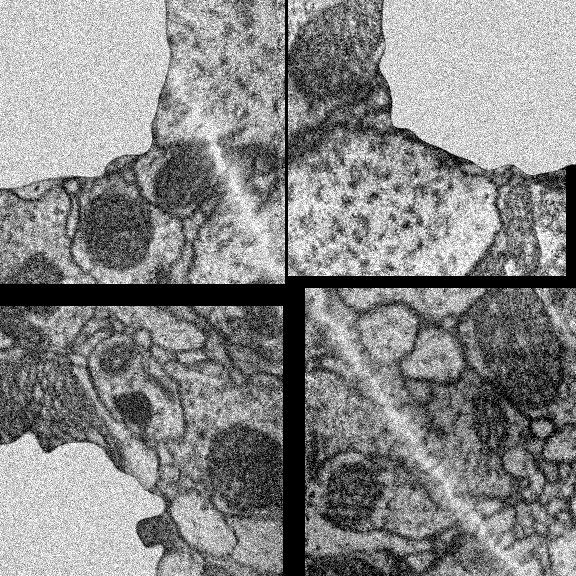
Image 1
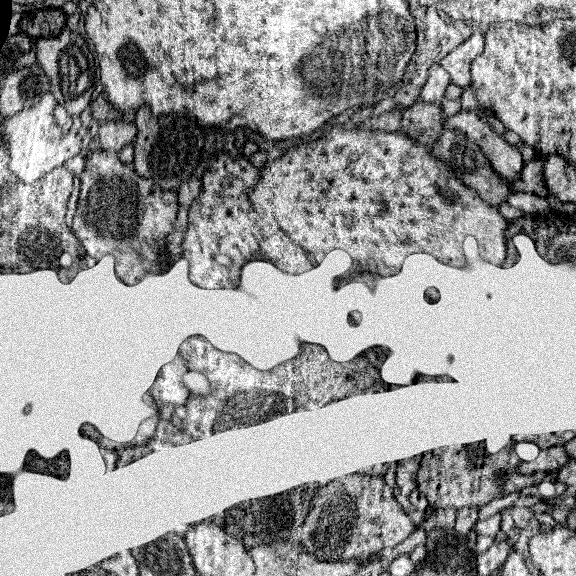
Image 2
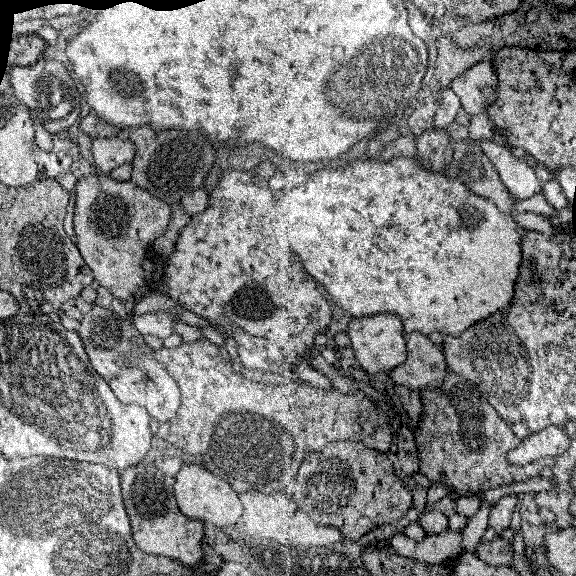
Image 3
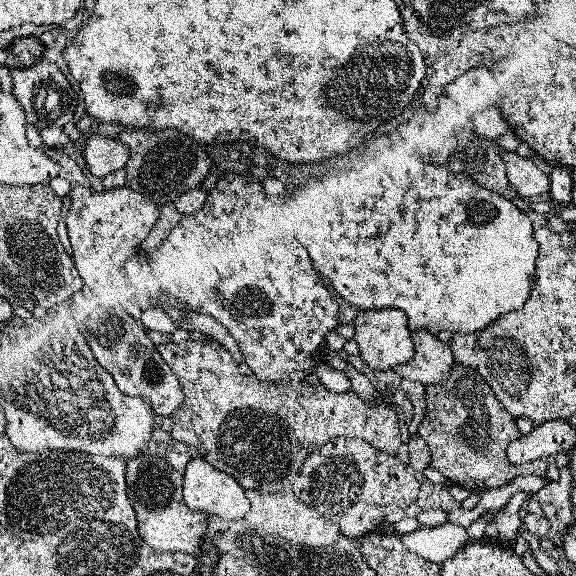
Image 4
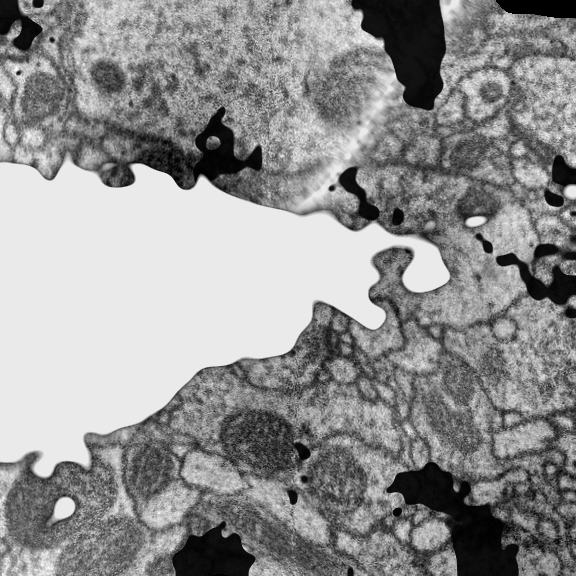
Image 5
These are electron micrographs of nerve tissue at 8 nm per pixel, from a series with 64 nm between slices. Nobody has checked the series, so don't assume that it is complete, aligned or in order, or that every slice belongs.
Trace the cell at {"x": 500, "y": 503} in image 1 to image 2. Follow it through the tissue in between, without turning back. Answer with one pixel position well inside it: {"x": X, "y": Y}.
{"x": 467, "y": 519}

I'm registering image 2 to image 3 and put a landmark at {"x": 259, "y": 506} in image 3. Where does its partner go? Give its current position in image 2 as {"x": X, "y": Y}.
{"x": 271, "y": 560}

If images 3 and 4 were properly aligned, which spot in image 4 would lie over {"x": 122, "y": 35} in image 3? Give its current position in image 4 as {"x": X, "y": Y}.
{"x": 115, "y": 39}

